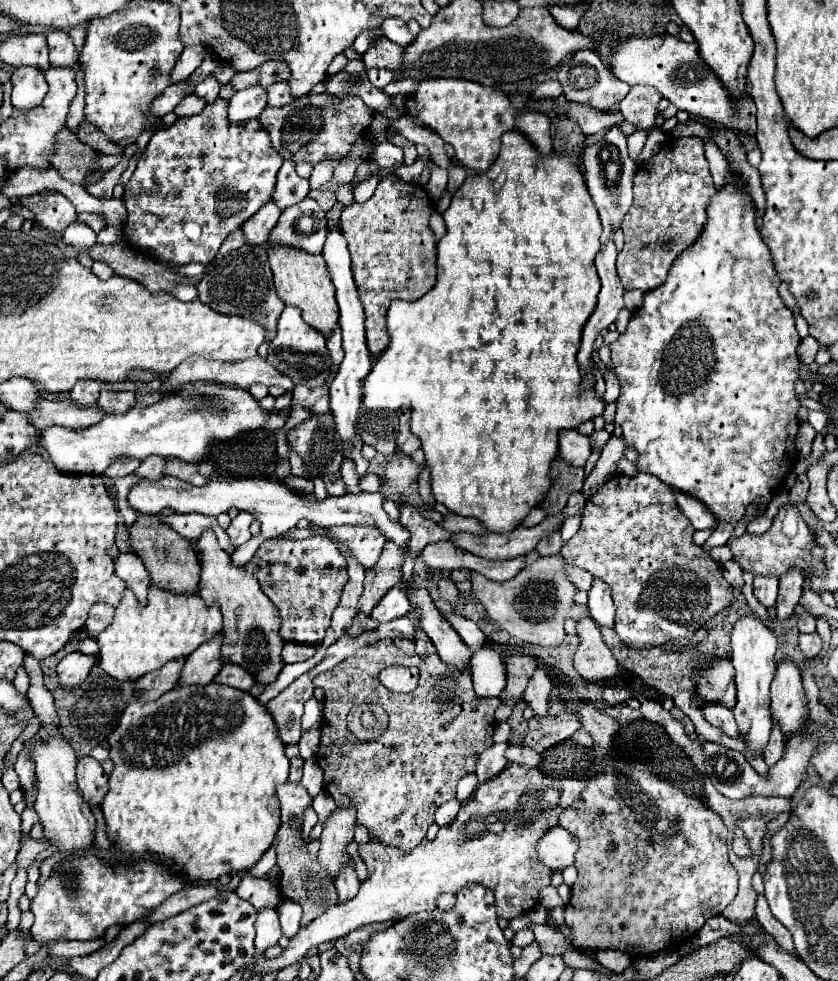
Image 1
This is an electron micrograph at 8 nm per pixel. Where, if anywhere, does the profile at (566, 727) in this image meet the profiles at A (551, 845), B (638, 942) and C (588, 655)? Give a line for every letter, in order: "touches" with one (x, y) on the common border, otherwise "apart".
A: apart
B: touches (571, 711)
C: apart

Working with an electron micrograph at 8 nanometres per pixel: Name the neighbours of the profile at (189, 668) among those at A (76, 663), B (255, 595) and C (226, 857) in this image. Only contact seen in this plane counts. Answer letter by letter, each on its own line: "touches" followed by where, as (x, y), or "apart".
A: apart
B: touches (221, 649)
C: touches (195, 685)

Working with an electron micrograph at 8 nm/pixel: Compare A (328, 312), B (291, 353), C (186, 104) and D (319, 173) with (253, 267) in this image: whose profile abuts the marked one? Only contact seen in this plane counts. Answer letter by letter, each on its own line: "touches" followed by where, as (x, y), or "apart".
A: touches (273, 278)
B: touches (276, 324)
C: apart
D: apart

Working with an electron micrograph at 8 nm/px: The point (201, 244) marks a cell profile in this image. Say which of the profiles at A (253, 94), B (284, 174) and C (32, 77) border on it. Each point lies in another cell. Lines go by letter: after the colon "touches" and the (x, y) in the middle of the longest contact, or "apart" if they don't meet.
A: touches (231, 121)
B: touches (276, 179)
C: apart

